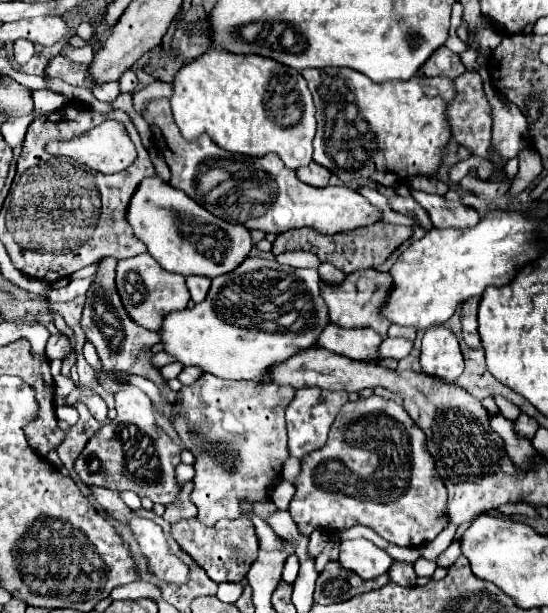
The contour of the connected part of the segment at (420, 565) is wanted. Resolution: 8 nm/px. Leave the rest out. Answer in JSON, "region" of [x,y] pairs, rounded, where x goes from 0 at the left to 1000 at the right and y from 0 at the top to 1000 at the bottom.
{"region":[[[770,909],[755,918],[755,931],[759,931],[759,938],[763,938],[763,941],[788,938],[788,935],[792,935],[792,928],[796,928],[796,918],[792,918],[792,915],[781,915],[781,912],[770,912]]]}

